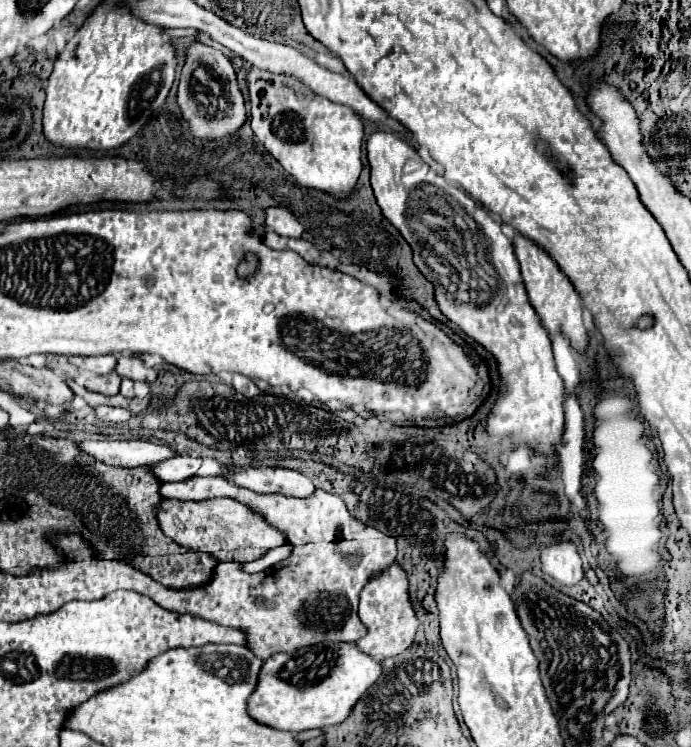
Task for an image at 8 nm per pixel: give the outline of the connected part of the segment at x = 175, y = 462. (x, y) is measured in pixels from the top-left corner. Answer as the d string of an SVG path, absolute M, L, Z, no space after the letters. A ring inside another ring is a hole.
M176 455L174 459L168 459L166 463L152 465L152 473L158 475L158 479L166 481L184 481L196 475L198 467L202 465L200 457L190 457L190 455Z

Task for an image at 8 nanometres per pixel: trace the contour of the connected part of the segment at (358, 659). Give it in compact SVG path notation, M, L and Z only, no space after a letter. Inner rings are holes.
M326 641L318 649L276 653L262 665L258 691L250 697L250 713L260 723L284 731L322 729L350 717L354 705L380 679L382 663L352 643Z

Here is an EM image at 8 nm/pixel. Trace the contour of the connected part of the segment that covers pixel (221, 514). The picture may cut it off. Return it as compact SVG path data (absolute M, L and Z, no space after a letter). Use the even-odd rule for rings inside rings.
M166 499L160 505L158 521L162 531L194 551L212 553L218 561L256 561L266 555L270 549L284 545L286 535L266 523L262 515L252 511L248 505L238 503L236 499L208 499L208 501L174 501Z

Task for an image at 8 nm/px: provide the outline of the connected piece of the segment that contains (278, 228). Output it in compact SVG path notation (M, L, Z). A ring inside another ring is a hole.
M272 207L266 211L266 225L268 229L284 237L300 237L304 233L304 227L298 223L298 219L288 209L280 207Z

